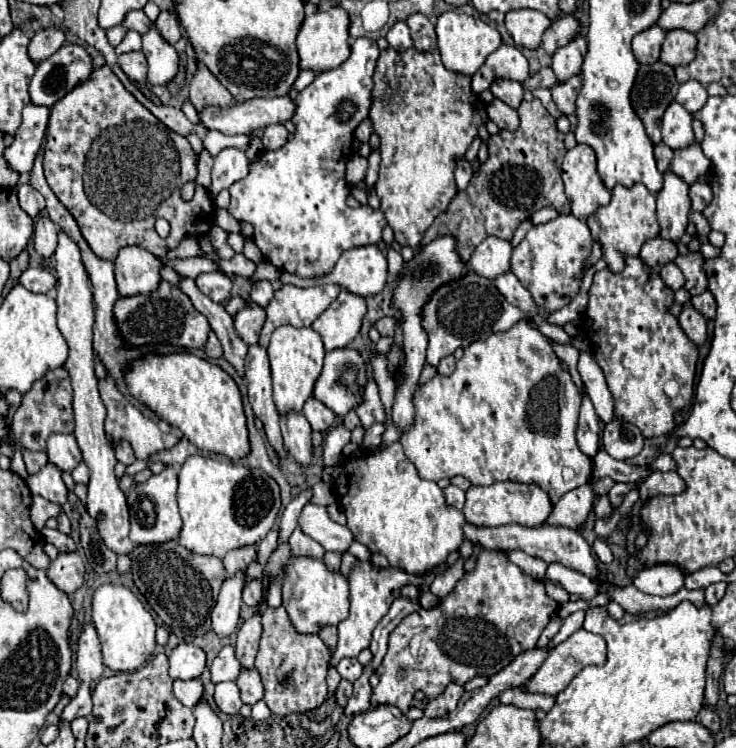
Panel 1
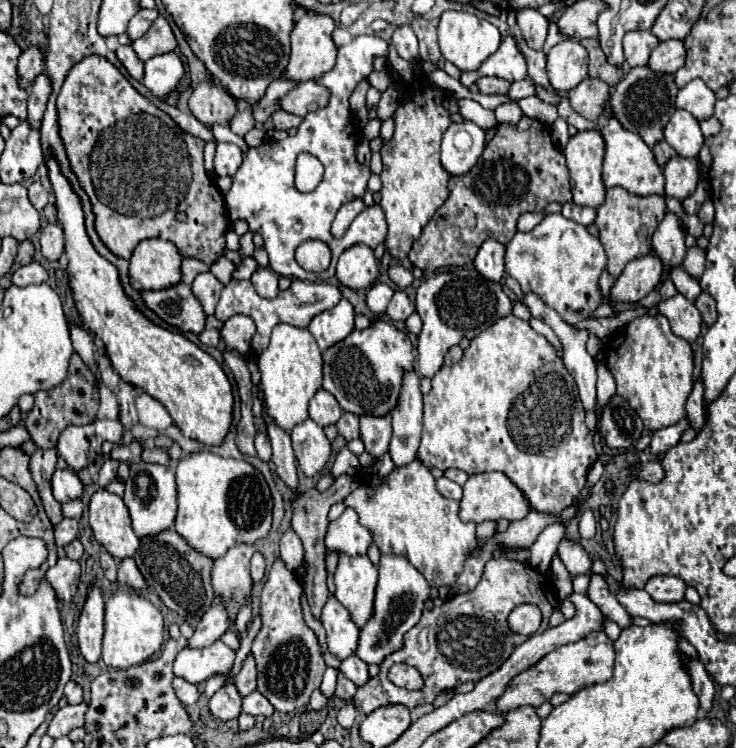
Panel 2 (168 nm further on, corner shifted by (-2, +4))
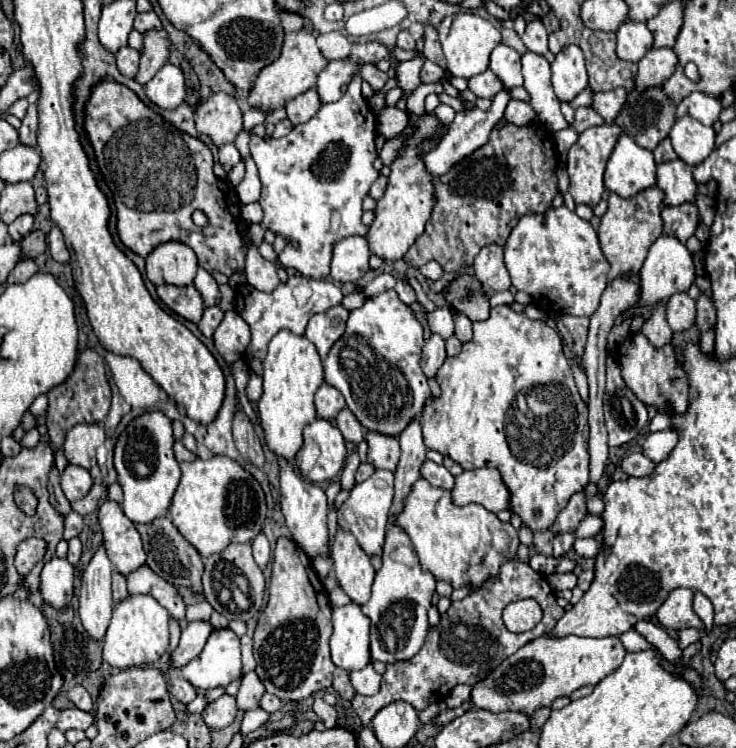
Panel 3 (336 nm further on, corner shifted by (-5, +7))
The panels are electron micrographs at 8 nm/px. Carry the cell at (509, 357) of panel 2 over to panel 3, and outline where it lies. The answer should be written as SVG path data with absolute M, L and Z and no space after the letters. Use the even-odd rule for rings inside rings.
M492 307L490 317L486 321L474 323L474 337L472 341L462 345L460 355L448 357L444 365L436 373L436 381L442 389L442 395L438 399L432 399L426 403L422 411L422 435L426 449L434 449L442 453L444 457L454 459L462 465L462 469L480 469L480 467L496 467L502 473L502 479L506 481L508 489L512 491L512 511L528 525L532 531L546 531L554 523L556 515L568 505L570 497L578 491L582 491L588 485L588 465L590 465L590 453L588 453L588 417L586 417L586 403L580 399L574 375L570 369L570 361L562 353L562 337L556 329L552 329L544 321L532 321L524 313L516 313L512 307Z

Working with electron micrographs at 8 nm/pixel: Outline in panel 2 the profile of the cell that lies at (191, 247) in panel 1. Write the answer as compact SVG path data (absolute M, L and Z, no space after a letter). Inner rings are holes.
M219 258L219 260L211 266L213 276L215 276L221 284L227 284L227 282L231 280L233 270L235 270L235 266L233 266L233 262L231 262L231 260L227 260L227 258Z

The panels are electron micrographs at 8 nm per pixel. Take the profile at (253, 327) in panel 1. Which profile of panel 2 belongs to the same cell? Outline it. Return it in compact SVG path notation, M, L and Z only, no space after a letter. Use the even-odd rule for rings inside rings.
M231 316L221 328L221 342L227 350L239 352L243 358L251 354L251 336L255 334L255 324L249 316Z

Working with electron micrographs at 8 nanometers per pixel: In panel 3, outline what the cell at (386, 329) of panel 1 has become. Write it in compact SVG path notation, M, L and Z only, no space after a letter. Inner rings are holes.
M400 279L400 281L396 283L396 287L394 287L394 289L396 289L396 293L398 293L398 297L400 297L400 301L402 301L402 303L412 305L412 303L416 301L414 289L412 289L412 287L410 287L406 281L402 281L402 279Z

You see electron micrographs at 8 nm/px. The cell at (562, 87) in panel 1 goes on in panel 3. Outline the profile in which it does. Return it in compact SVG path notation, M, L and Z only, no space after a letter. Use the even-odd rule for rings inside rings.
M618 87L612 91L594 91L592 93L592 109L606 121L614 121L626 101L626 89Z

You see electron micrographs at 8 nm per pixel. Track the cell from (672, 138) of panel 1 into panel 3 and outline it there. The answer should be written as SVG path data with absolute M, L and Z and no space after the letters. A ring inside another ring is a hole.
M690 115L676 119L670 131L670 141L676 155L692 167L702 163L712 153L714 139L716 139L714 129L702 125Z

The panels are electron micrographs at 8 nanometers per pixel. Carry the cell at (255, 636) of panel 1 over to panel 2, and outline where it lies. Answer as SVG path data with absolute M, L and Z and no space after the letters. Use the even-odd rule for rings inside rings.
M249 654L249 658L243 662L243 668L235 680L235 688L239 690L241 696L247 696L251 692L257 690L257 684L255 684L255 660L253 656Z

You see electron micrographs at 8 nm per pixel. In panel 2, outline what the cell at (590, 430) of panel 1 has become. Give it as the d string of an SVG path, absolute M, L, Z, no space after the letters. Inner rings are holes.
M525 294L525 304L529 306L529 312L533 318L539 318L543 320L545 324L549 324L553 328L553 332L557 334L557 338L561 340L563 344L563 364L565 368L571 372L571 376L575 378L577 382L577 388L579 388L579 396L581 396L581 402L585 406L585 410L593 410L595 408L595 384L597 384L597 362L595 358L587 352L587 340L589 340L589 332L587 330L579 330L575 328L573 324L567 324L553 308L547 308L539 296L535 294Z

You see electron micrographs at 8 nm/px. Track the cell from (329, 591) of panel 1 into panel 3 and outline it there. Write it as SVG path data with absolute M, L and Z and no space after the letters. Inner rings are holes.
M356 603L332 609L332 627L334 633L330 637L330 649L334 665L346 671L366 667L370 663L370 619L362 613L362 609Z

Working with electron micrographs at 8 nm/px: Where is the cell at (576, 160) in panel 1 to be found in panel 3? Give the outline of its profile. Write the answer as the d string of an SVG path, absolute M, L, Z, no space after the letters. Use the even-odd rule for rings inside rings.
M614 123L614 125L600 125L600 127L594 127L594 129L586 129L578 135L578 141L572 145L570 153L568 153L568 163L566 163L566 169L568 169L568 175L570 175L570 193L574 197L576 203L584 203L584 205L590 205L594 207L606 187L604 187L604 169L606 169L606 161L618 141L618 135L622 133L622 129Z

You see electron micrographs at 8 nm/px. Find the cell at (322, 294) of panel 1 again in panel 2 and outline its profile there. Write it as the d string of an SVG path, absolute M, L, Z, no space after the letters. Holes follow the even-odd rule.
M231 280L223 292L221 292L221 300L217 304L217 318L223 320L223 318L229 318L233 314L245 314L249 316L253 322L255 322L255 336L251 340L251 350L255 354L261 354L267 344L269 344L269 336L271 336L271 330L285 322L285 324L291 324L291 326L297 326L297 328L307 328L311 318L325 312L325 310L331 310L337 302L341 300L341 292L337 286L329 284L329 282L305 282L305 280L293 280L293 284L279 292L273 300L267 300L267 298L261 298L255 290L253 290L253 284L249 280Z

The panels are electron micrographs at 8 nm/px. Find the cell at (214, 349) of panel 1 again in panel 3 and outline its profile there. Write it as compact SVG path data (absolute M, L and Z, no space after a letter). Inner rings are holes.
M214 305L214 307L206 307L206 309L204 309L204 317L202 317L202 321L198 323L200 333L202 333L204 337L212 339L214 331L216 331L216 327L220 325L222 319L224 319L224 311L222 311L218 305Z

